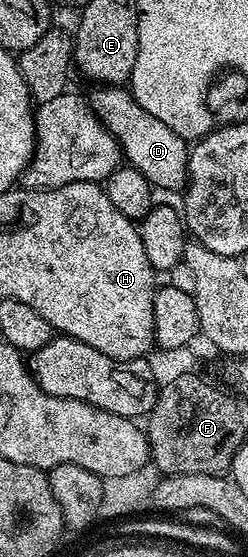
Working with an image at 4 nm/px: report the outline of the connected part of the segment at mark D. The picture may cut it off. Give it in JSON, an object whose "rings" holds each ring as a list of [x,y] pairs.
{"rings":[[[97,86],[94,92],[87,96],[87,103],[92,108],[93,113],[97,115],[98,120],[104,124],[105,129],[117,139],[117,146],[121,149],[121,155],[132,167],[139,170],[149,179],[149,183],[154,189],[161,190],[166,188],[167,191],[173,192],[176,188],[179,190],[186,187],[189,178],[189,154],[190,145],[171,126],[166,126],[164,122],[159,122],[155,112],[149,111],[144,103],[140,104],[125,86]]]}

